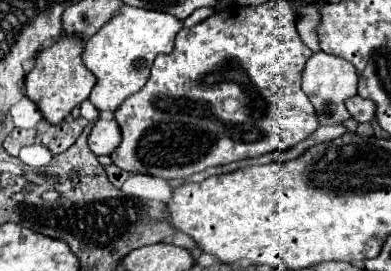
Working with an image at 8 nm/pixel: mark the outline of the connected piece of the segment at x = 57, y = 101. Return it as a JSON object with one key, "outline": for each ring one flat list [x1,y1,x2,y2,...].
{"outline":[[58,38,56,42,40,50,36,66,26,74,24,94,38,106,40,114,50,124,60,124,62,120,66,120,66,116,88,98,96,84,94,74,84,66,80,54,82,42,76,42,74,38]]}

